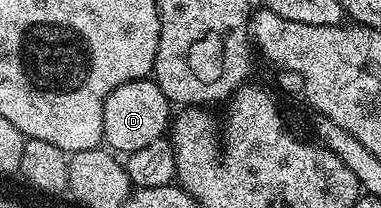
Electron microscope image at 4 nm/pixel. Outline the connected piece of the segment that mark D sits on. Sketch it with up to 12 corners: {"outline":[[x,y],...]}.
{"outline":[[152,77],[103,104],[103,142],[121,156],[166,137],[171,103]]}

